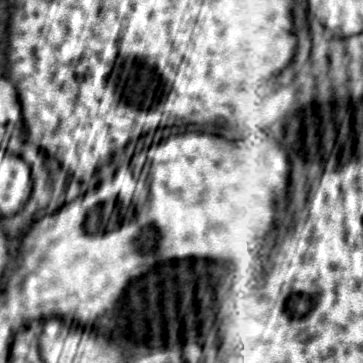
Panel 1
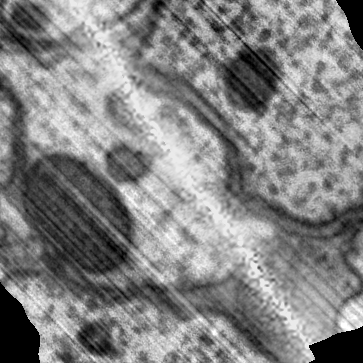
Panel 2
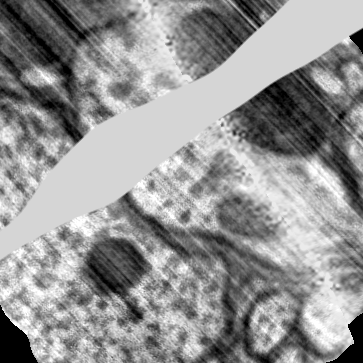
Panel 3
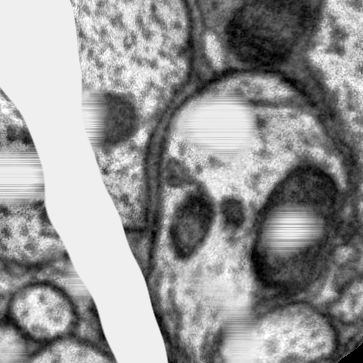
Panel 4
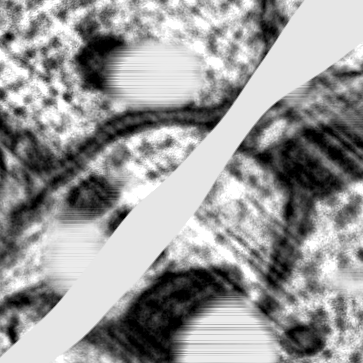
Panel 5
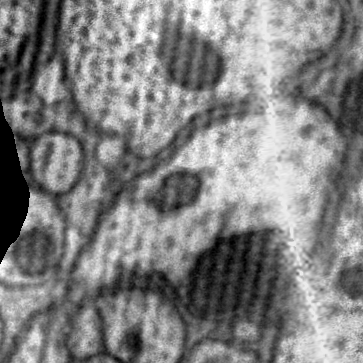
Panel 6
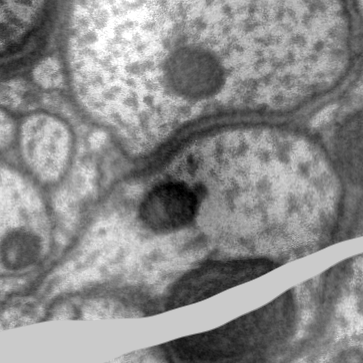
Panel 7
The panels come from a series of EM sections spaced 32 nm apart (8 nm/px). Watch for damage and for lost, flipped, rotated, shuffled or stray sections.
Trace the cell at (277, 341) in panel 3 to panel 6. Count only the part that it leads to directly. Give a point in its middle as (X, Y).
(57, 159)

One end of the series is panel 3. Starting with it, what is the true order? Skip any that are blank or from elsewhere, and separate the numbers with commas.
3, 2, 1, 4, 5, 7, 6

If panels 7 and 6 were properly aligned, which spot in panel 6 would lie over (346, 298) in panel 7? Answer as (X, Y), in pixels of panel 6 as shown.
(346, 223)

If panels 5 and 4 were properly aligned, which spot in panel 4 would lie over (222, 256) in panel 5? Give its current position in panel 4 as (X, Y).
(280, 160)

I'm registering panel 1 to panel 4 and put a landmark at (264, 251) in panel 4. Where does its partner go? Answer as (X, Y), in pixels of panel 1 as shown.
(141, 288)

